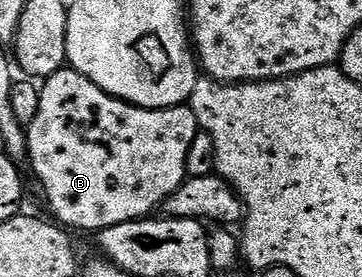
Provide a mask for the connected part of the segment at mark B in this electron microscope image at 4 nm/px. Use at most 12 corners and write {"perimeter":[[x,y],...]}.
{"perimeter":[[72,68],[40,83],[29,162],[62,227],[148,218],[185,183],[188,104]]}

